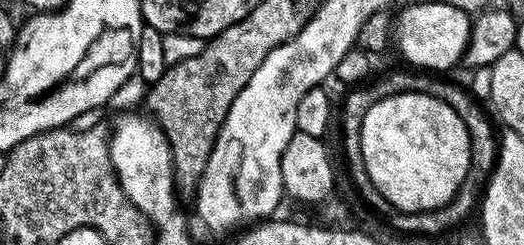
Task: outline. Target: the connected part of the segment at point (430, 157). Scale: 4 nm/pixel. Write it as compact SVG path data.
M400 92L377 99L363 118L361 149L375 190L379 190L379 194L383 194L383 198L387 198L387 202L391 202L391 206L401 214L436 212L444 204L450 204L463 186L471 162L469 131L459 114L455 114L447 102L422 92Z

